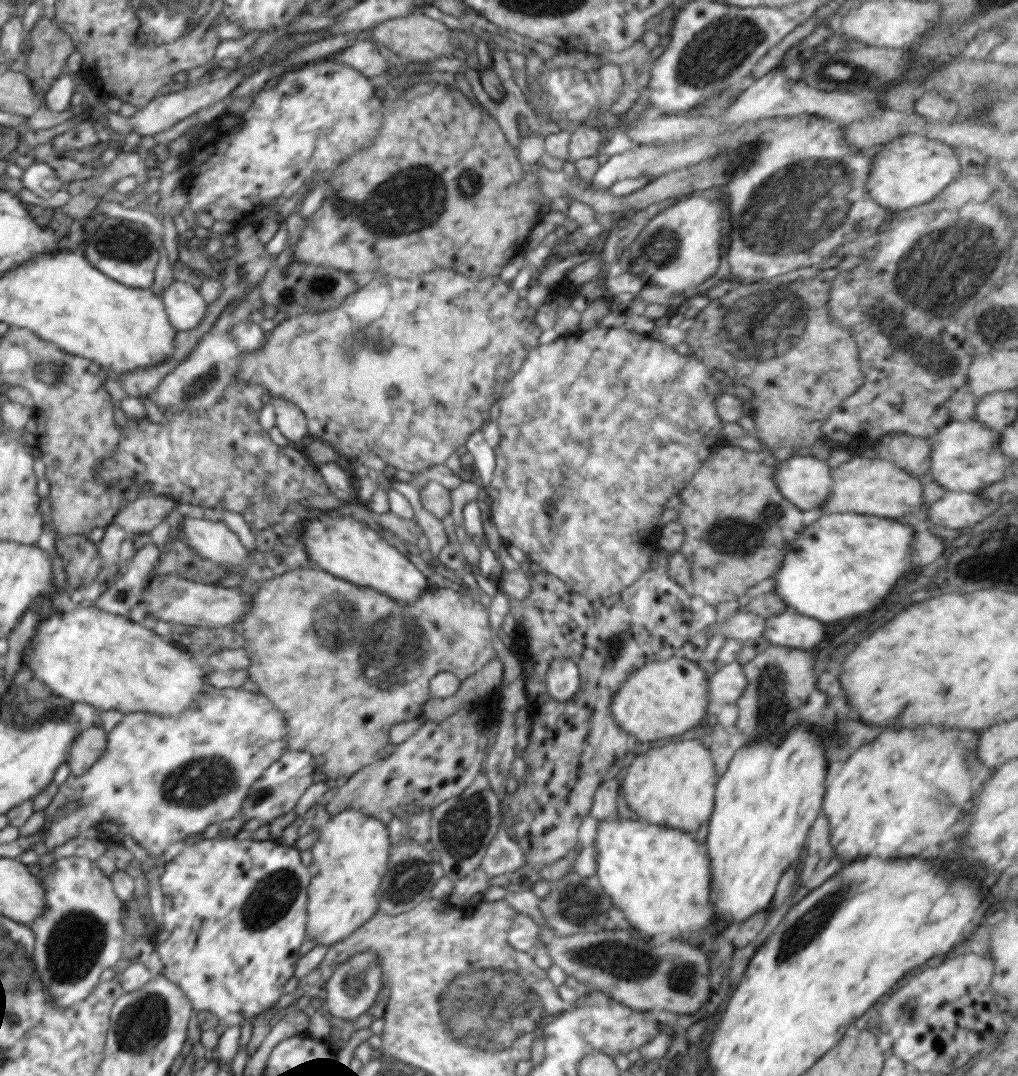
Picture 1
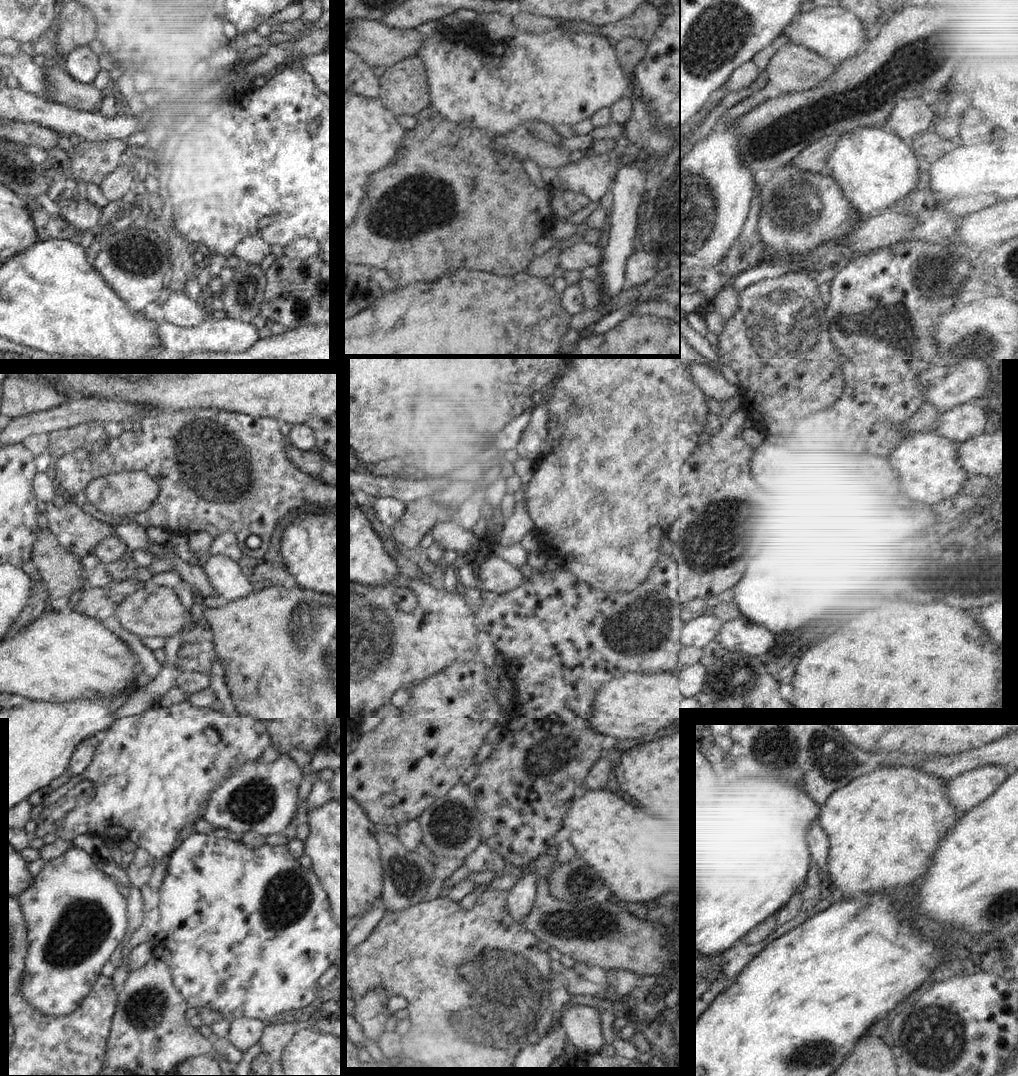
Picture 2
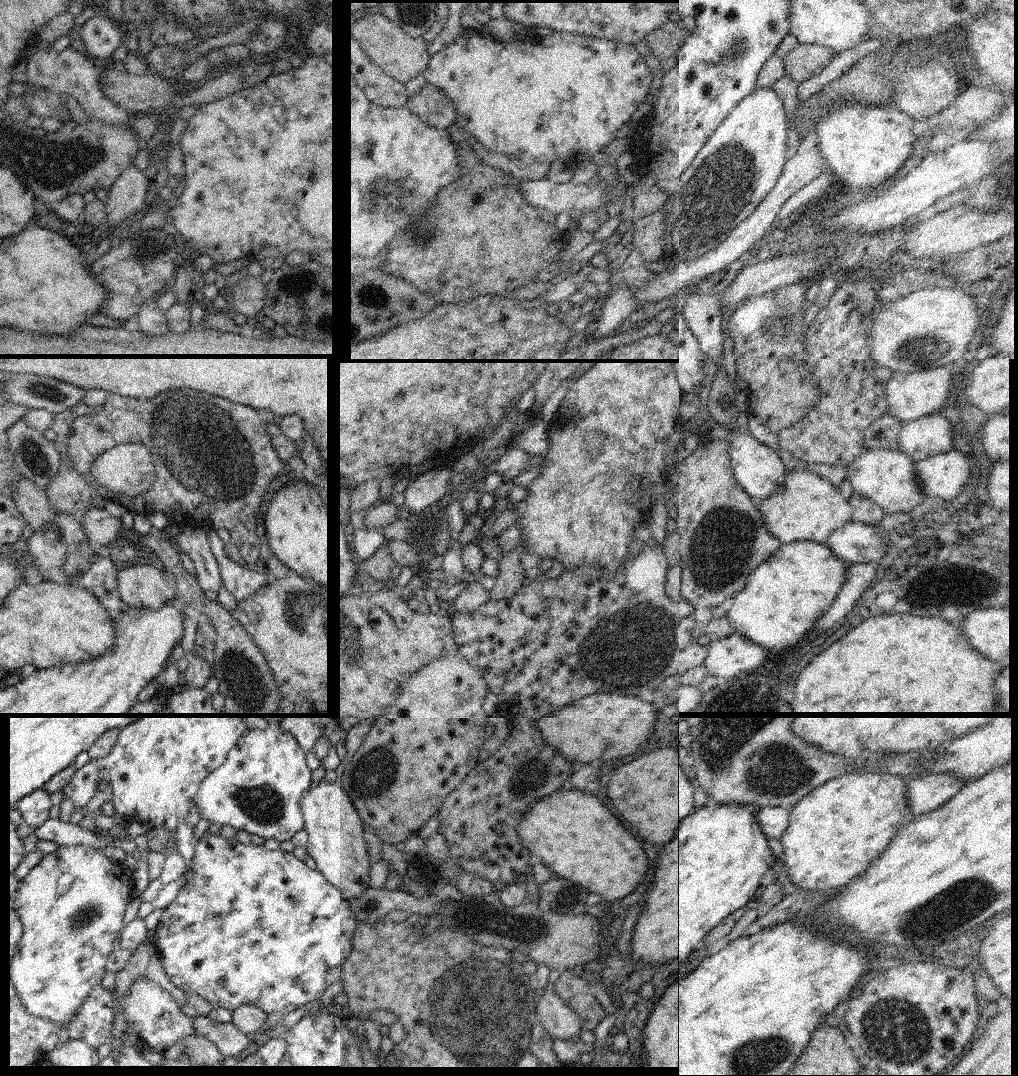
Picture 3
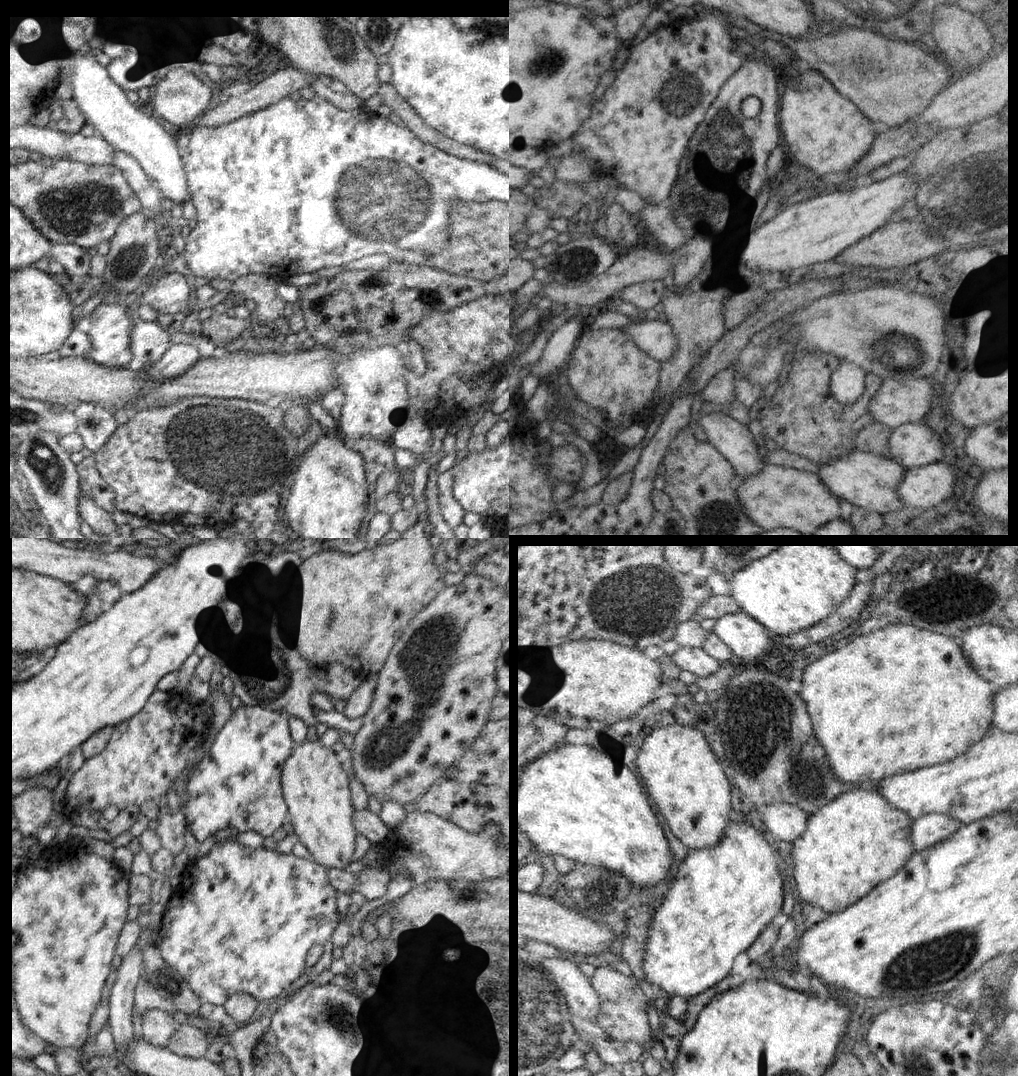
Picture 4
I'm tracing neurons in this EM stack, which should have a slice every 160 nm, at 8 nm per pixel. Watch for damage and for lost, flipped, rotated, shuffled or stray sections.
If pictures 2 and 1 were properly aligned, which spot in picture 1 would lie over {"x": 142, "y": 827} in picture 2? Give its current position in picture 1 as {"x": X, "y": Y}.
{"x": 141, "y": 835}

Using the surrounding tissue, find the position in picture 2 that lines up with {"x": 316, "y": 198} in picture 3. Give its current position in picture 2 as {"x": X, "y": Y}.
{"x": 301, "y": 198}

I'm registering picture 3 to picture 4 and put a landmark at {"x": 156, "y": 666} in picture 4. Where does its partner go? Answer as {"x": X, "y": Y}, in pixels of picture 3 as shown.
{"x": 142, "y": 676}

